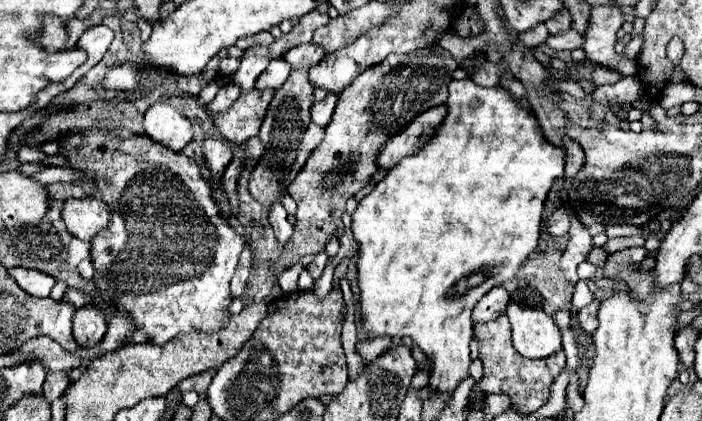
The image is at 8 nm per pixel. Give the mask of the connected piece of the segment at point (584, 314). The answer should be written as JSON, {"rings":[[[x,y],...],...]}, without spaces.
{"rings":[[[593,300],[591,304],[587,304],[585,308],[581,308],[577,312],[577,318],[579,318],[579,324],[585,332],[595,332],[597,330],[597,310],[599,310],[599,302]]]}

